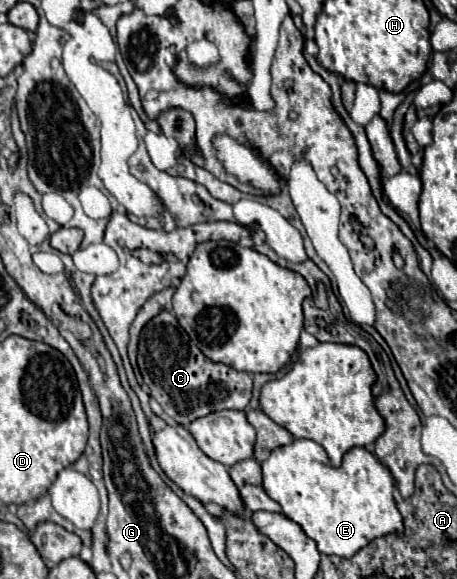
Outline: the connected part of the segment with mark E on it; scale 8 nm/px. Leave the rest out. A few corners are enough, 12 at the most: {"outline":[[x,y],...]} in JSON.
{"outline":[[310,439],[274,449],[264,491],[350,559],[402,535],[396,479],[364,447]]}

